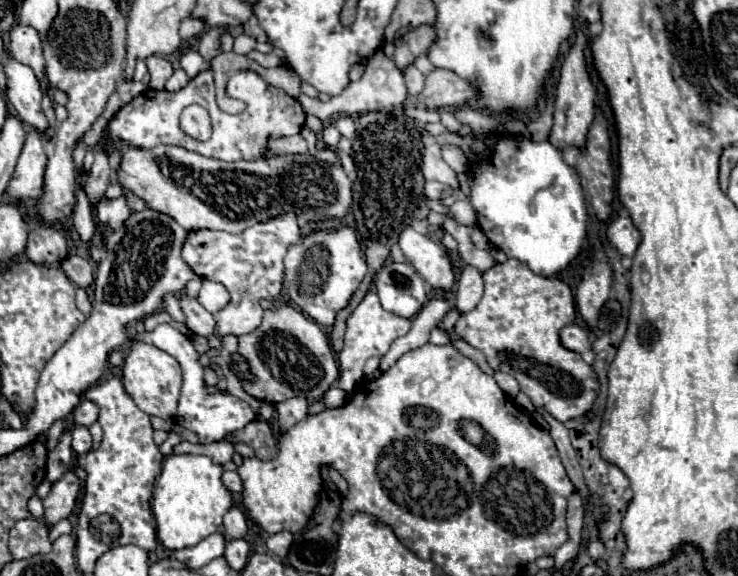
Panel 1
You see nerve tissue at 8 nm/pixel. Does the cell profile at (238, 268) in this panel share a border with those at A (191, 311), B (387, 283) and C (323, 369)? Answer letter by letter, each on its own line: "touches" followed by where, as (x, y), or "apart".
A: touches (215, 323)
B: apart
C: touches (255, 328)

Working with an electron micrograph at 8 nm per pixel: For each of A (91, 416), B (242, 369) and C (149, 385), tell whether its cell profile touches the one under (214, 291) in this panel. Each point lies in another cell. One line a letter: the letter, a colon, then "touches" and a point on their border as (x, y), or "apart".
A: apart
B: apart
C: apart

